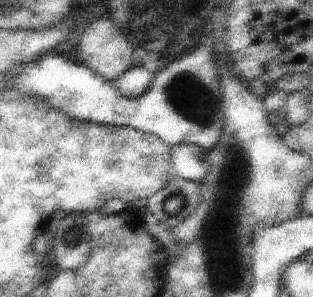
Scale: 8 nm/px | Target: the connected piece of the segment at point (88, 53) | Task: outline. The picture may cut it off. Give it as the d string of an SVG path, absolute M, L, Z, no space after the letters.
M109 16L84 26L79 43L83 63L105 80L116 81L133 65L133 46Z

